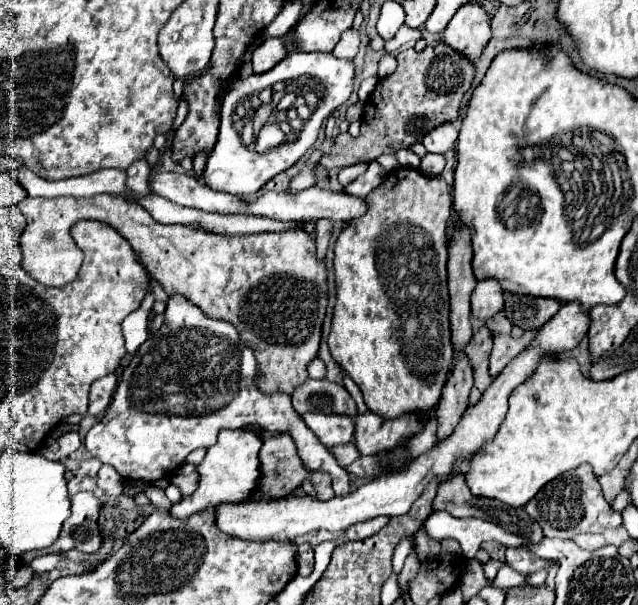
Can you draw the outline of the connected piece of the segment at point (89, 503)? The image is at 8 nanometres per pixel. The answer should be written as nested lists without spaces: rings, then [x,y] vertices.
[[[77,492],[73,496],[73,506],[71,506],[71,516],[67,518],[57,542],[45,550],[37,552],[27,552],[21,556],[21,562],[28,565],[33,558],[39,554],[51,554],[51,552],[67,552],[71,548],[77,548],[81,552],[93,552],[101,544],[99,536],[99,508],[101,502],[91,494],[91,492]]]

